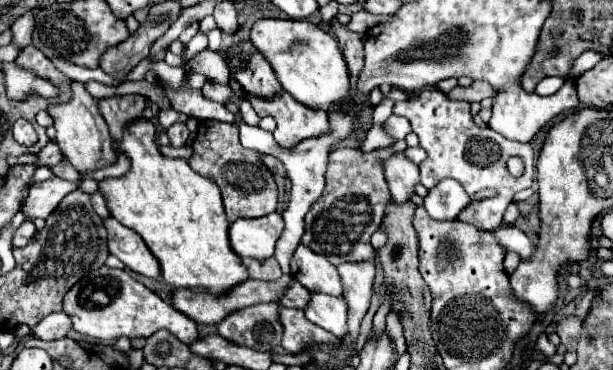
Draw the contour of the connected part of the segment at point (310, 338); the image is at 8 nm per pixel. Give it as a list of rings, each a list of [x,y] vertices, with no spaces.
[[[282,308],[282,348],[286,348],[290,354],[300,354],[302,350],[314,346],[314,344],[336,344],[338,338],[310,320],[306,320],[302,310]]]

